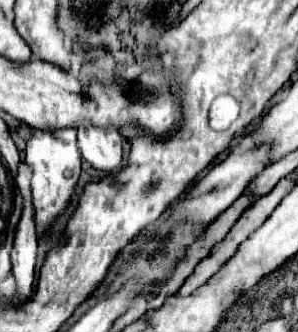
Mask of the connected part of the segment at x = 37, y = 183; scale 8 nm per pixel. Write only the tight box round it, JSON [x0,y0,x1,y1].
[26,128,80,222]

